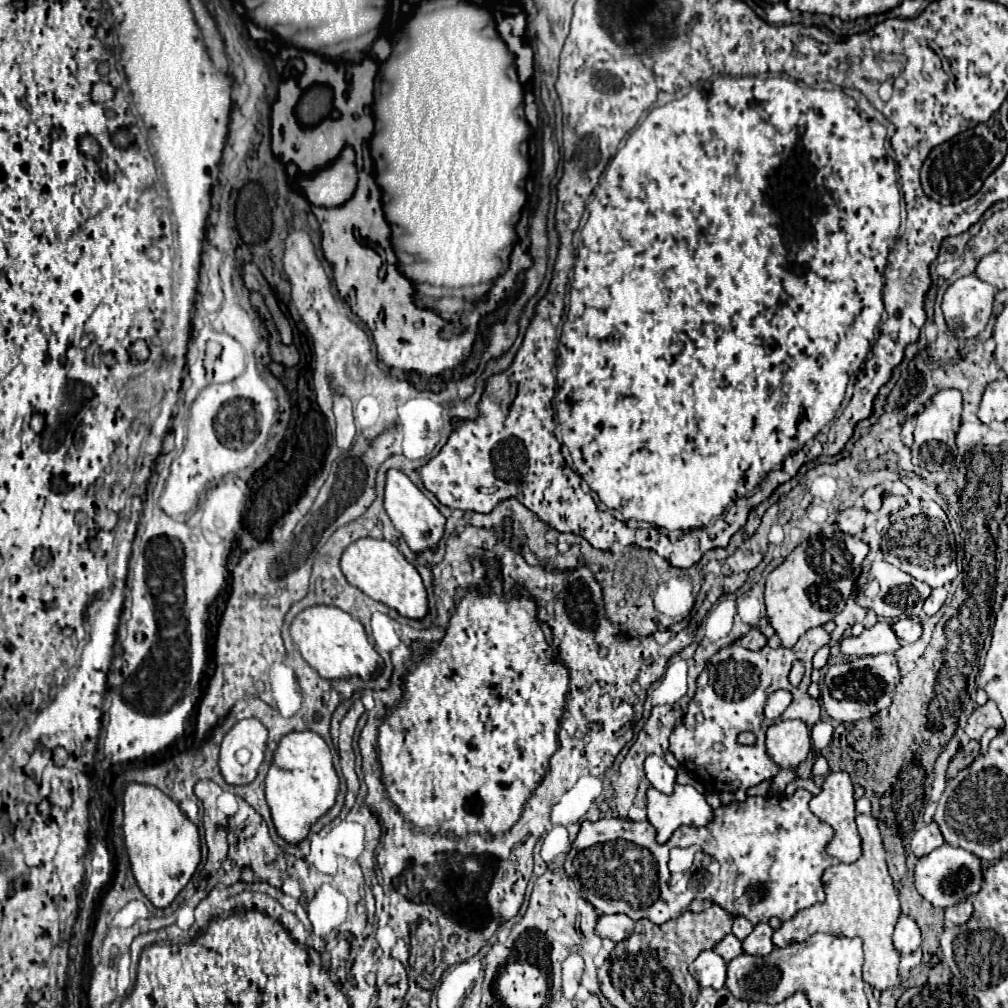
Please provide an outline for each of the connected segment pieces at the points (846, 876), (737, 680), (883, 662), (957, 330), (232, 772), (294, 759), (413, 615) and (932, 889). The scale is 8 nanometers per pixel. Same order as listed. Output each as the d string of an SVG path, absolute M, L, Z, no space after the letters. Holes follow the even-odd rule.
M856 815L856 827L862 841L862 857L854 863L836 863L828 867L822 875L826 893L824 903L814 903L812 907L806 907L792 919L784 921L780 929L774 931L772 943L776 947L786 947L794 941L806 941L814 933L842 933L846 937L860 937L864 945L862 977L866 983L882 991L898 985L900 981L900 955L892 945L892 933L900 917L900 901L888 873L878 821L872 815Z
M812 627L808 629L794 647L784 649L772 649L762 647L758 651L744 649L742 645L728 645L722 647L718 653L710 657L704 671L698 675L698 689L692 701L688 703L688 709L680 721L678 727L672 729L670 735L670 751L678 759L678 763L692 773L698 781L704 783L704 787L714 787L714 791L722 793L736 793L738 789L746 791L748 787L758 785L760 781L772 779L780 767L766 755L764 747L764 735L766 729L774 723L764 717L764 701L766 697L776 689L788 689L792 693L792 703L782 713L782 721L786 719L800 719L806 725L814 725L820 719L820 705L816 699L808 697L806 689L810 685L810 671L812 671L812 657L814 653L828 645L830 635L824 631L824 627ZM800 659L804 661L806 673L798 687L790 685L788 673L792 663ZM752 665L758 669L758 683L752 687ZM744 731L752 731L756 735L754 745L742 745L738 743L738 735Z
M892 653L884 655L866 655L860 659L854 659L850 663L832 665L826 675L824 683L820 685L820 697L822 705L826 707L828 715L836 721L858 721L858 719L870 719L880 709L888 707L892 703L892 691L900 681L900 671L896 665L896 659Z
M976 275L956 279L942 297L942 313L956 339L974 339L984 331L990 315L996 287L980 281Z
M250 717L234 723L220 745L218 765L226 783L246 785L256 777L264 761L266 739L268 731L258 719Z
M290 731L278 741L274 761L266 775L266 801L280 837L288 843L300 843L312 823L324 815L336 801L338 775L332 765L332 753L326 741L314 731Z
M374 537L356 539L344 549L340 559L340 569L350 585L358 587L368 597L396 609L400 615L410 619L422 619L428 613L426 589L422 585L418 571L414 569L414 565L410 565L404 559L404 555L390 541L374 539Z
M944 843L942 847L934 849L930 855L922 857L916 863L916 889L918 893L930 901L934 907L946 909L962 899L968 899L972 893L980 891L980 881L982 881L982 861L972 855L966 849L960 847L952 847L948 843Z

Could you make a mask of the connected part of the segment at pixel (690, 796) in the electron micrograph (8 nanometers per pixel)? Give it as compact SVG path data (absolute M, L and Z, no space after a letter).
M676 783L672 795L664 795L662 791L650 787L646 791L646 811L648 811L648 821L656 829L656 841L666 843L670 835L680 827L680 825L690 825L690 827L702 827L712 819L712 807L706 803L706 797L698 793L692 785L680 785Z

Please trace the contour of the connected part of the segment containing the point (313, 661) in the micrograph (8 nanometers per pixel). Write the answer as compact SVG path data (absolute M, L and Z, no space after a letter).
M312 605L300 611L290 625L290 637L298 645L304 661L314 667L324 679L346 679L358 675L368 681L376 675L376 671L382 669L382 657L368 641L362 623L338 607Z

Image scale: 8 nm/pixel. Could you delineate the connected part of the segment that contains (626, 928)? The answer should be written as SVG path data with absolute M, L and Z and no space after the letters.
M620 913L602 915L596 923L596 933L602 939L612 939L614 943L618 943L618 941L628 939L634 933L634 921Z

